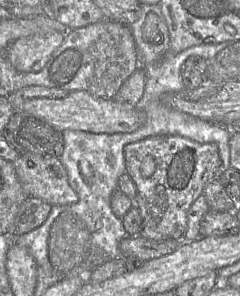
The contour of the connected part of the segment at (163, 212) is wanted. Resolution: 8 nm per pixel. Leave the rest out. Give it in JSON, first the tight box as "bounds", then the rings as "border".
{"bounds":[124,135,219,241],"border":[[[177,135],[155,136],[127,144],[124,159],[126,173],[137,189],[134,206],[142,217],[139,237],[152,241],[183,241],[191,205],[203,195],[205,186],[219,175],[218,146]]]}

